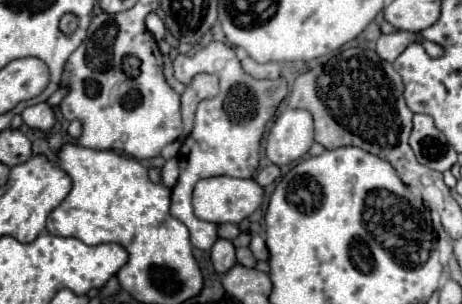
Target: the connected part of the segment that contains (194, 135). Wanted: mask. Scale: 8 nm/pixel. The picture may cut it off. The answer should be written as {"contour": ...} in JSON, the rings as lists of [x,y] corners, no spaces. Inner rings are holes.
{"contour":[[[212,41],[210,45],[196,51],[192,57],[178,55],[174,59],[174,77],[180,83],[188,85],[192,77],[198,73],[216,75],[220,79],[220,93],[198,105],[194,129],[180,147],[180,153],[178,153],[180,177],[172,189],[170,215],[188,227],[192,245],[206,251],[218,239],[218,225],[202,223],[194,215],[192,206],[194,185],[204,177],[216,177],[216,175],[244,177],[244,179],[256,175],[258,161],[260,161],[260,139],[264,135],[266,123],[274,117],[276,107],[286,97],[288,85],[284,77],[270,79],[270,81],[258,81],[246,75],[238,63],[234,49],[222,41]]]}

